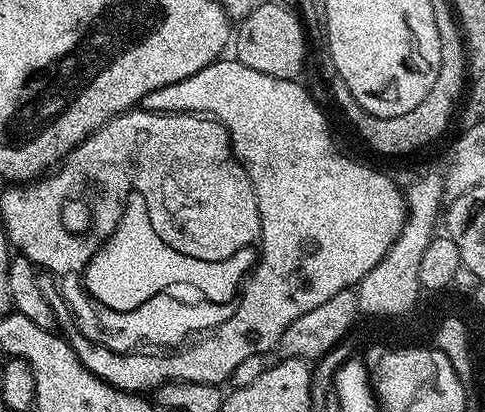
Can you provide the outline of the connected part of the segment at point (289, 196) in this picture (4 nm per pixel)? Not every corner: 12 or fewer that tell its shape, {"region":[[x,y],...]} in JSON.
{"region":[[234,57],[138,110],[218,121],[267,251],[226,384],[389,253],[407,201],[335,148],[294,79]]}

